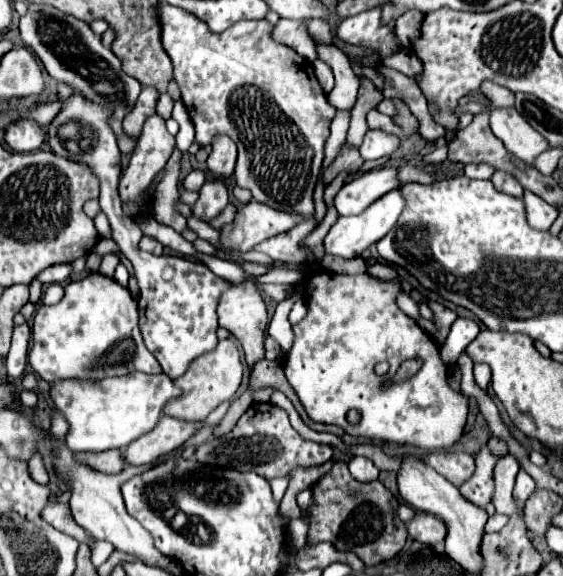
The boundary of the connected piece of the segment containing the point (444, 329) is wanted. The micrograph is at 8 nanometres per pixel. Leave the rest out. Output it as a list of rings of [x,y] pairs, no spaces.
[[[429,301],[429,307],[431,307],[431,311],[435,313],[435,325],[437,325],[437,329],[439,329],[439,333],[437,333],[437,337],[434,339],[437,339],[440,344],[443,344],[447,333],[449,333],[449,327],[451,327],[453,321],[457,319],[457,315],[455,315],[451,309],[447,309],[445,305],[435,303],[435,301]]]

